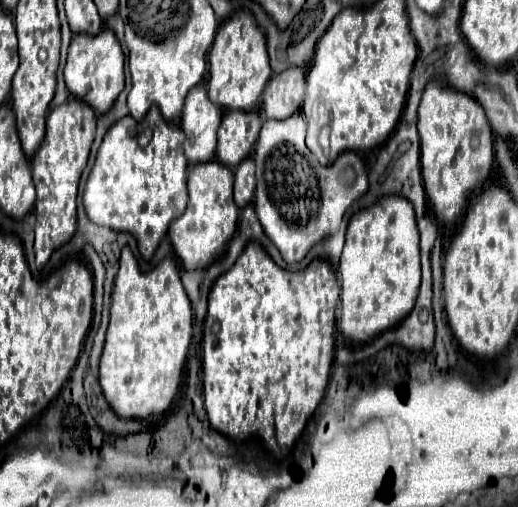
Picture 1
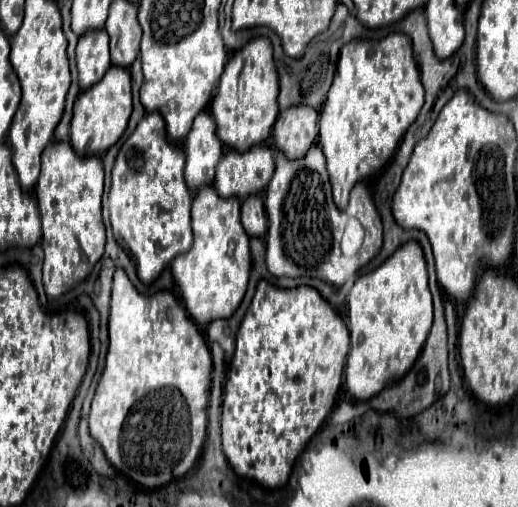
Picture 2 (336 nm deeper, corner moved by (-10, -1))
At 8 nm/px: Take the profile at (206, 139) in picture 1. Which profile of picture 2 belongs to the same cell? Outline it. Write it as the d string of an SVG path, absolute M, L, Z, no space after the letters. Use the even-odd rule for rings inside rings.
M207 111L195 117L195 123L185 139L185 183L191 191L211 185L215 167L223 155L223 143L215 133L215 121ZM189 143L189 151L187 151Z

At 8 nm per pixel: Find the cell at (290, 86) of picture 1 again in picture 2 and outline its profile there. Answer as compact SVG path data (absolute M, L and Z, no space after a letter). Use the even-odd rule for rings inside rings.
M297 105L279 113L273 127L273 147L289 159L299 159L319 135L319 113L307 105Z

